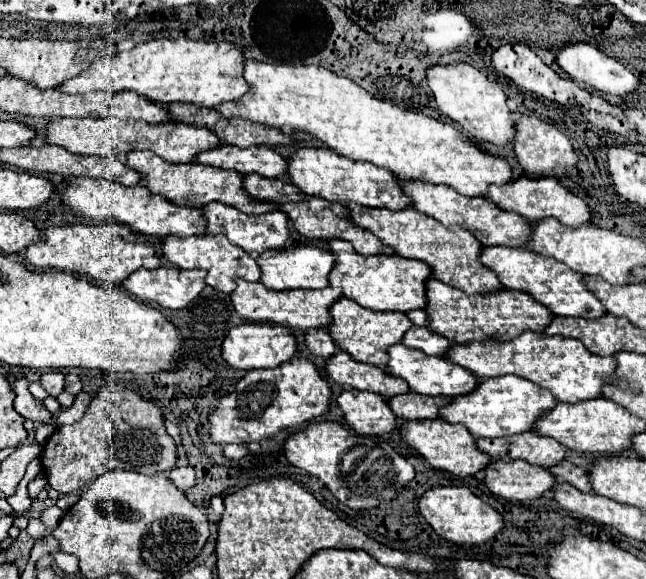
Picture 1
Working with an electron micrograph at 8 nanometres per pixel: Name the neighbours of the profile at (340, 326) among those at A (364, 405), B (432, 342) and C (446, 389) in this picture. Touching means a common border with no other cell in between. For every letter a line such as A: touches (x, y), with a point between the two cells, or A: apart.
A: apart
B: touches (403, 333)
C: touches (387, 352)

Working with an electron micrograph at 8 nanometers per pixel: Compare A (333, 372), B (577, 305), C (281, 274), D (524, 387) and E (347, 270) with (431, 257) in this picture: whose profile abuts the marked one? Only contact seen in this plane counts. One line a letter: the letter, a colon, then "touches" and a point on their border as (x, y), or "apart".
A: apart
B: touches (488, 268)
C: apart
D: apart
E: touches (415, 259)

